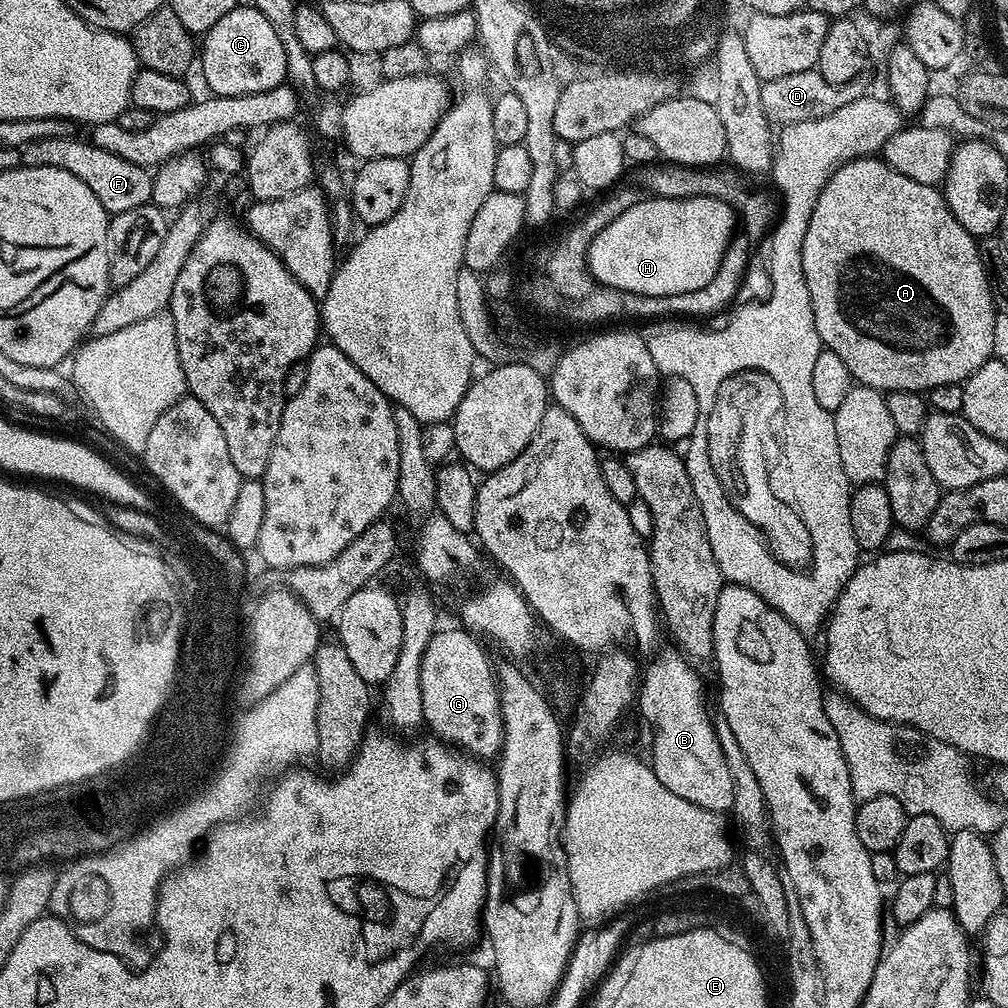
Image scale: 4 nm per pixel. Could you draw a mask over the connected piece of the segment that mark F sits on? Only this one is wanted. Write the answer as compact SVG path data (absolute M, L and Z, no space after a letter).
M38 138L22 150L23 167L54 166L74 174L74 178L82 178L82 182L94 190L94 198L102 202L109 214L134 210L134 206L142 206L151 201L153 173L149 169L134 166L134 162L126 162L126 158L118 158L118 154L110 154L107 150L98 150L98 146L87 139L80 139Z

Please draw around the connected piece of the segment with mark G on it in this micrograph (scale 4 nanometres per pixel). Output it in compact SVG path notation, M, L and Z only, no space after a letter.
M441 627L436 631L422 658L420 677L424 724L437 740L445 741L477 758L496 758L504 741L496 668L488 661L480 645L483 643L463 627L455 627Z

